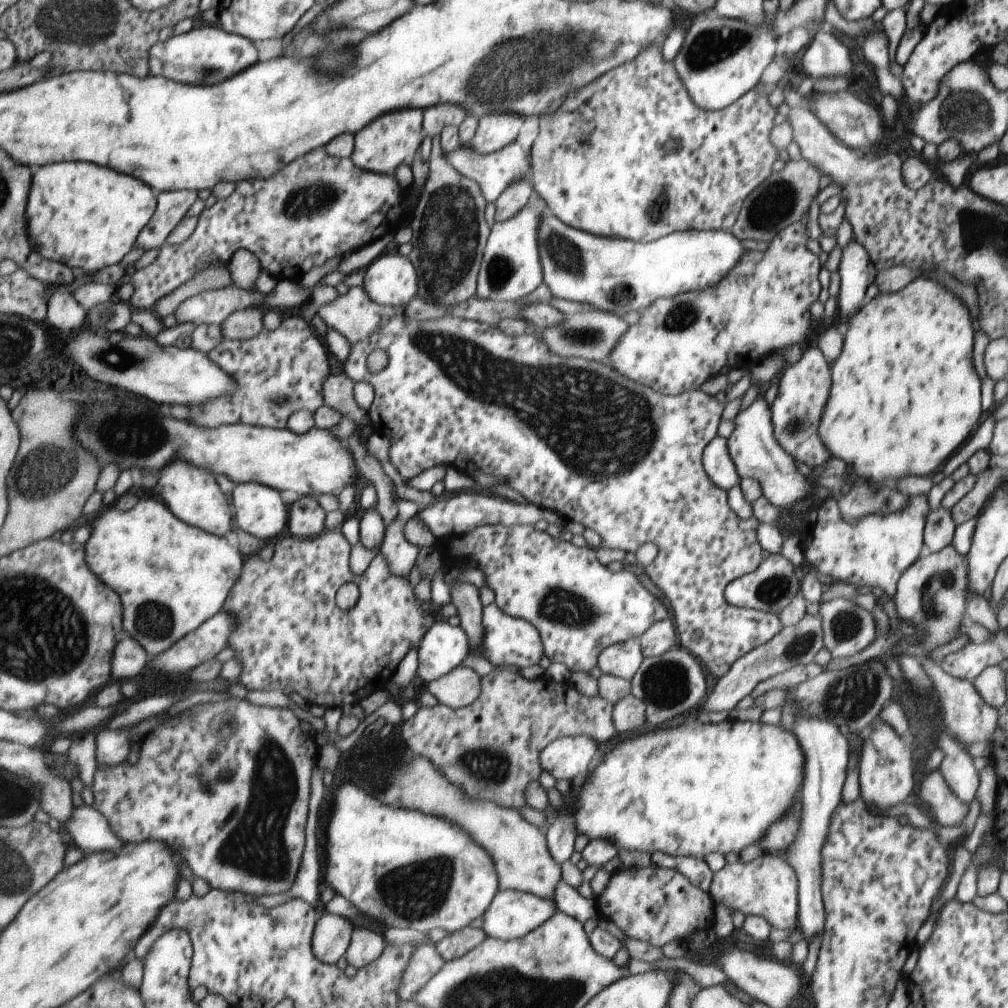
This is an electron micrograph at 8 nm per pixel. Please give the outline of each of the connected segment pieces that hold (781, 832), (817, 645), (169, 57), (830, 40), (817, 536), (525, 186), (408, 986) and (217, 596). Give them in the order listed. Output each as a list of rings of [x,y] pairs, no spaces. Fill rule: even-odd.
[[[798,791],[793,800],[793,806],[787,810],[787,814],[779,820],[775,820],[767,832],[763,832],[765,836],[757,842],[759,850],[763,850],[763,856],[777,856],[787,861],[785,850],[787,846],[795,840],[795,834],[799,832],[799,820],[802,819],[801,814],[802,796]]]
[[[818,613],[815,615],[805,614],[795,625],[783,627],[783,630],[779,631],[769,642],[735,660],[730,670],[715,682],[713,690],[709,692],[706,703],[703,704],[703,708],[700,708],[701,713],[697,717],[703,717],[707,712],[729,712],[735,708],[735,704],[743,696],[749,695],[759,682],[790,668],[814,662],[814,656],[821,647],[821,618]]]
[[[218,25],[203,26],[155,44],[150,50],[149,74],[171,76],[171,80],[187,84],[217,84],[255,64],[257,54],[258,48],[254,41],[227,32]]]
[[[815,28],[815,34],[805,48],[803,56],[803,70],[813,80],[827,78],[827,76],[843,76],[851,68],[851,52],[843,40],[837,40],[833,34],[821,32]]]
[[[919,494],[919,496],[907,496],[907,506],[897,510],[897,512],[865,514],[857,522],[849,524],[841,518],[836,500],[825,499],[819,506],[809,508],[801,518],[803,528],[801,528],[799,539],[802,556],[819,575],[829,576],[832,580],[845,582],[855,588],[861,586],[881,588],[887,598],[893,601],[893,594],[895,594],[895,586],[899,576],[925,551],[922,532],[927,514],[929,514],[927,496]]]
[[[529,173],[519,180],[511,182],[494,202],[494,222],[503,222],[521,211],[527,203],[531,190]]]
[[[419,944],[415,947],[414,955],[399,980],[399,998],[412,1001],[417,990],[421,990],[436,972],[441,970],[445,960],[437,954],[435,944]]]
[[[141,499],[133,510],[125,512],[113,503],[90,526],[91,534],[85,543],[87,564],[95,576],[119,593],[123,604],[124,631],[139,640],[139,644],[143,644],[153,657],[169,650],[183,636],[195,632],[219,614],[245,566],[245,558],[236,546],[229,544],[227,538],[187,524],[175,516],[166,503],[157,500]]]

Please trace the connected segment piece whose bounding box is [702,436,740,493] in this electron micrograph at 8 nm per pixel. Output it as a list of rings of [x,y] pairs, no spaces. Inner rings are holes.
[[[713,436],[707,447],[703,448],[702,465],[710,480],[726,493],[740,482],[726,447],[726,439],[721,436]]]

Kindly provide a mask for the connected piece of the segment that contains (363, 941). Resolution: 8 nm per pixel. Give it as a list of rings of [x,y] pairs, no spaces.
[[[357,928],[349,950],[347,950],[347,963],[356,969],[366,967],[382,954],[386,945],[381,932],[377,933],[368,928]]]

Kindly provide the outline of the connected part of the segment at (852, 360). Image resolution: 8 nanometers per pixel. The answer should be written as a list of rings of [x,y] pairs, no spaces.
[[[919,276],[919,278],[911,280],[907,286],[903,286],[901,290],[887,294],[878,293],[869,303],[859,307],[859,310],[846,322],[847,332],[845,332],[843,337],[842,348],[839,356],[829,369],[830,389],[819,419],[819,438],[823,446],[829,450],[830,456],[835,456],[835,458],[843,461],[845,466],[849,464],[854,469],[855,474],[861,476],[871,486],[879,486],[879,484],[885,484],[885,482],[895,482],[895,480],[903,479],[903,476],[927,476],[927,474],[933,474],[959,448],[959,444],[969,438],[971,430],[977,428],[977,422],[979,422],[979,416],[981,416],[981,410],[979,410],[979,402],[981,402],[981,398],[979,398],[979,378],[977,378],[977,374],[973,370],[973,364],[971,364],[973,328],[971,328],[969,312],[961,304],[961,300],[957,300],[953,294],[945,292],[939,284],[935,284],[931,280],[930,278]]]

